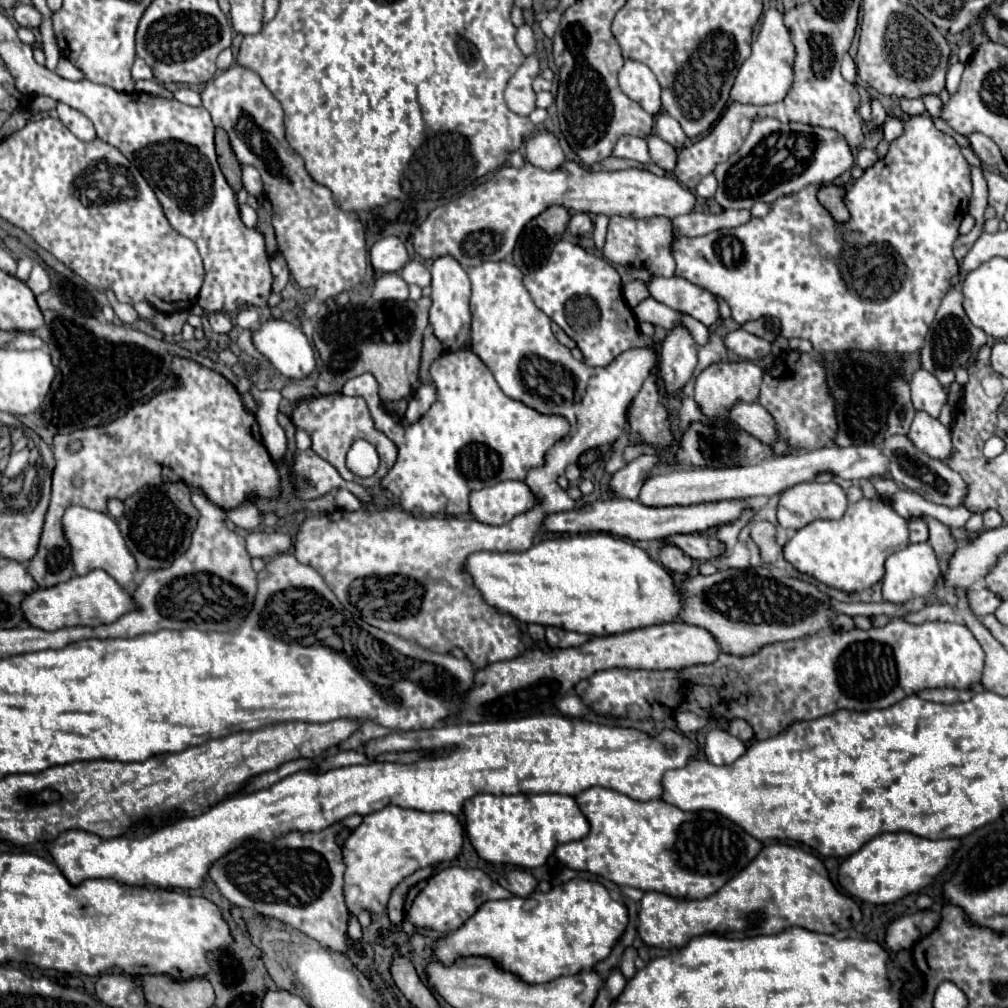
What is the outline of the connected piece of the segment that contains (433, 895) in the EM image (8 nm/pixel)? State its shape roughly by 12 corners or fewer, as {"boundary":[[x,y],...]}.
{"boundary":[[446,867],[412,889],[406,919],[450,933],[510,893],[480,869]]}

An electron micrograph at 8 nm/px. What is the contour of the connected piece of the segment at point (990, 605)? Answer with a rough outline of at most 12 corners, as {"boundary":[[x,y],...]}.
{"boundary":[[988,589],[968,593],[976,617],[990,615],[1002,601]]}

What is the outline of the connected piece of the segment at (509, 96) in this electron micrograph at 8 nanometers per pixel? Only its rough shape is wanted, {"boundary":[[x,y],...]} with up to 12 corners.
{"boundary":[[528,55],[508,81],[504,99],[510,111],[528,117],[536,109],[536,55]]}

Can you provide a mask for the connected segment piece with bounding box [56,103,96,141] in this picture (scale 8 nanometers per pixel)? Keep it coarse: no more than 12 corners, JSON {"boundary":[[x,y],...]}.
{"boundary":[[56,103],[60,121],[82,141],[96,139],[92,121]]}

